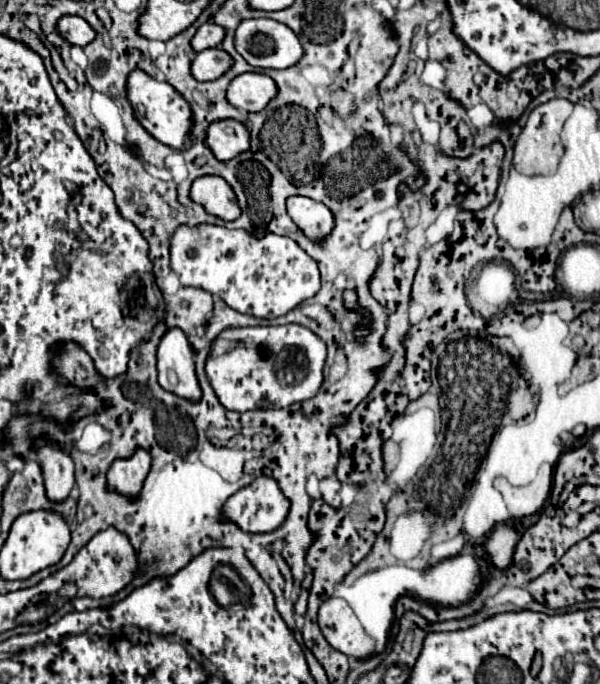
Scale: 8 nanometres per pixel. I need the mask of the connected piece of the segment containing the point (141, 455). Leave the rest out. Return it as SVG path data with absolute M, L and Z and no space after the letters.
M135 450L131 458L113 460L107 472L109 488L121 494L137 494L149 472L149 466L151 466L151 456L147 454L147 450Z

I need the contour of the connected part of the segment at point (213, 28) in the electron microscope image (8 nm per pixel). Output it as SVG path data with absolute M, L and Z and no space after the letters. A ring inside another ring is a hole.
M207 22L203 26L199 26L199 30L195 32L195 36L191 38L191 48L195 52L201 52L201 50L207 50L207 48L215 48L221 44L225 36L225 30L213 22Z

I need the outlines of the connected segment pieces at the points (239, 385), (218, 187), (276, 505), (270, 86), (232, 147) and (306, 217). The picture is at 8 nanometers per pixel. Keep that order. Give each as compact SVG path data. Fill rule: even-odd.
M301 324L285 326L257 326L257 328L227 328L221 338L233 346L223 356L211 356L205 372L215 390L215 396L227 410L247 412L253 408L285 408L293 402L311 398L323 382L325 344ZM287 348L287 372L283 352ZM301 368L301 376L299 376Z
M201 176L193 182L191 200L201 204L207 214L217 216L225 222L239 218L241 210L237 204L237 198L231 190L231 186L221 178L221 176Z
M259 476L233 494L223 512L227 520L233 520L245 532L271 532L285 520L289 502L273 478Z
M245 72L235 76L227 86L227 102L245 112L259 112L275 96L275 82L257 72Z
M217 120L205 132L205 146L219 160L231 160L249 150L247 130L235 120Z
M307 196L287 198L287 212L299 226L299 230L311 240L321 240L333 228L331 210L325 204L315 202Z

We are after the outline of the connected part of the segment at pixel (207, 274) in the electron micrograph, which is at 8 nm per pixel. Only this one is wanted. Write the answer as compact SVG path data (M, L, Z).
M179 226L171 236L171 268L179 276L181 284L203 288L213 296L219 296L233 310L267 320L287 314L305 298L315 296L321 286L317 262L305 250L301 250L295 240L275 234L257 238L245 234L243 230L229 230L223 226Z

